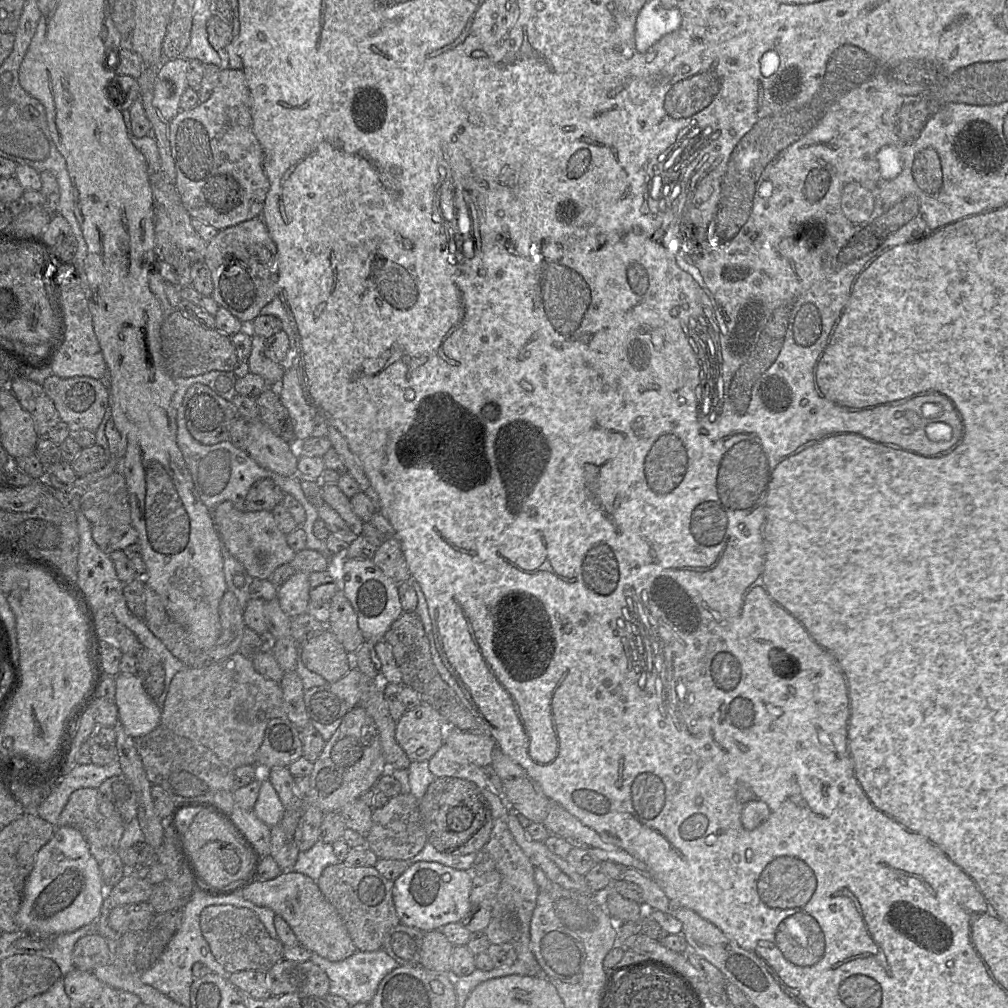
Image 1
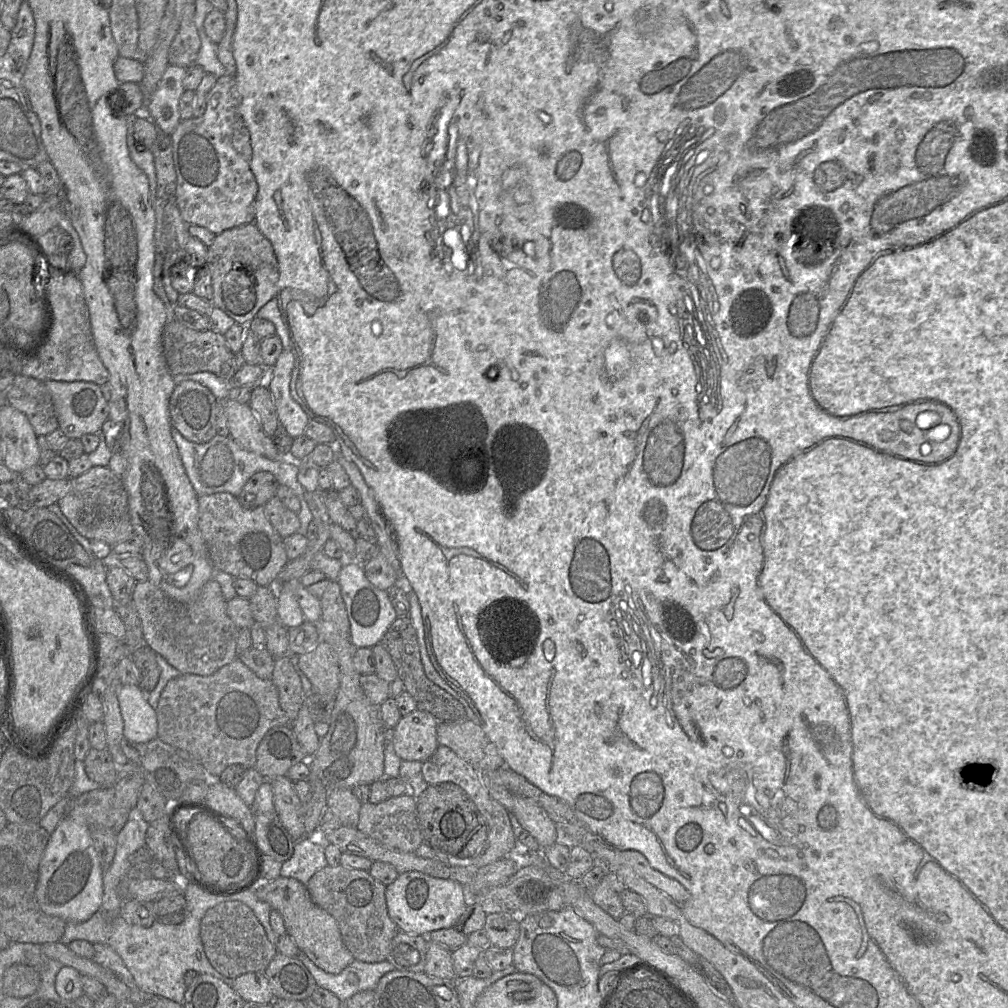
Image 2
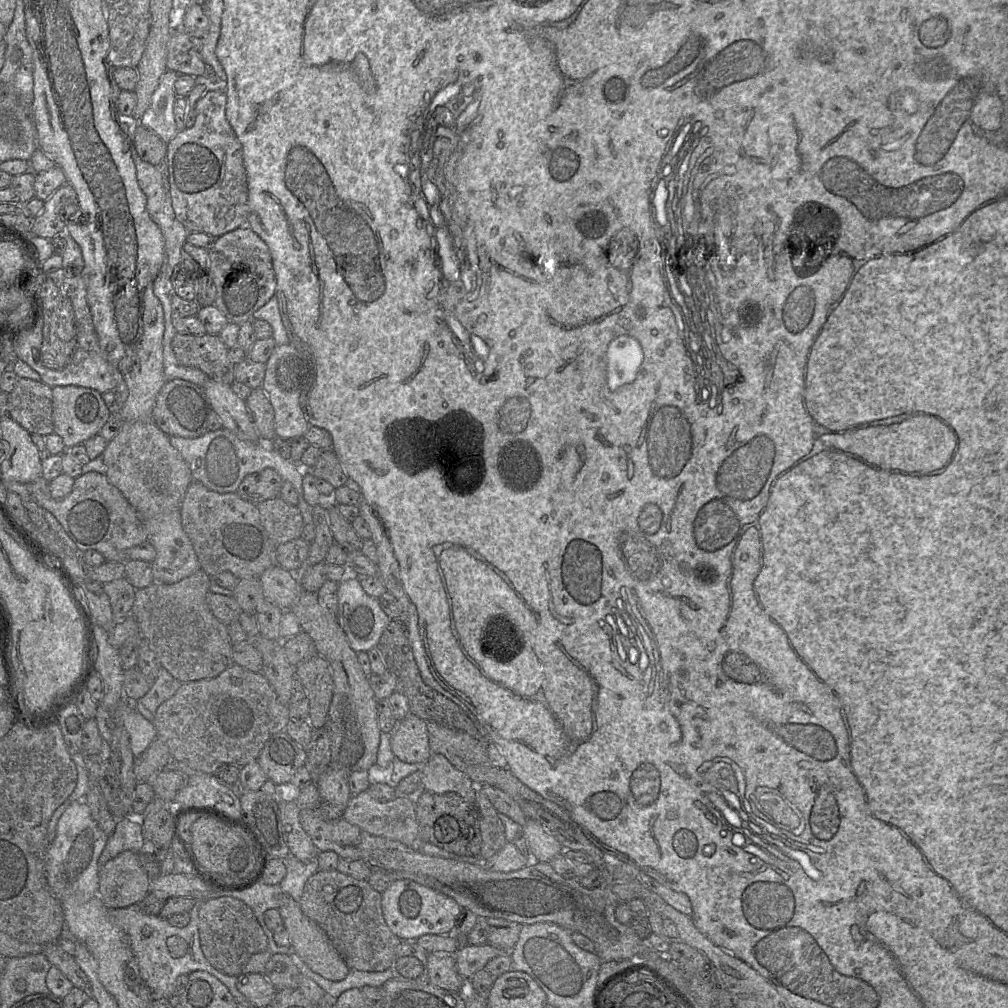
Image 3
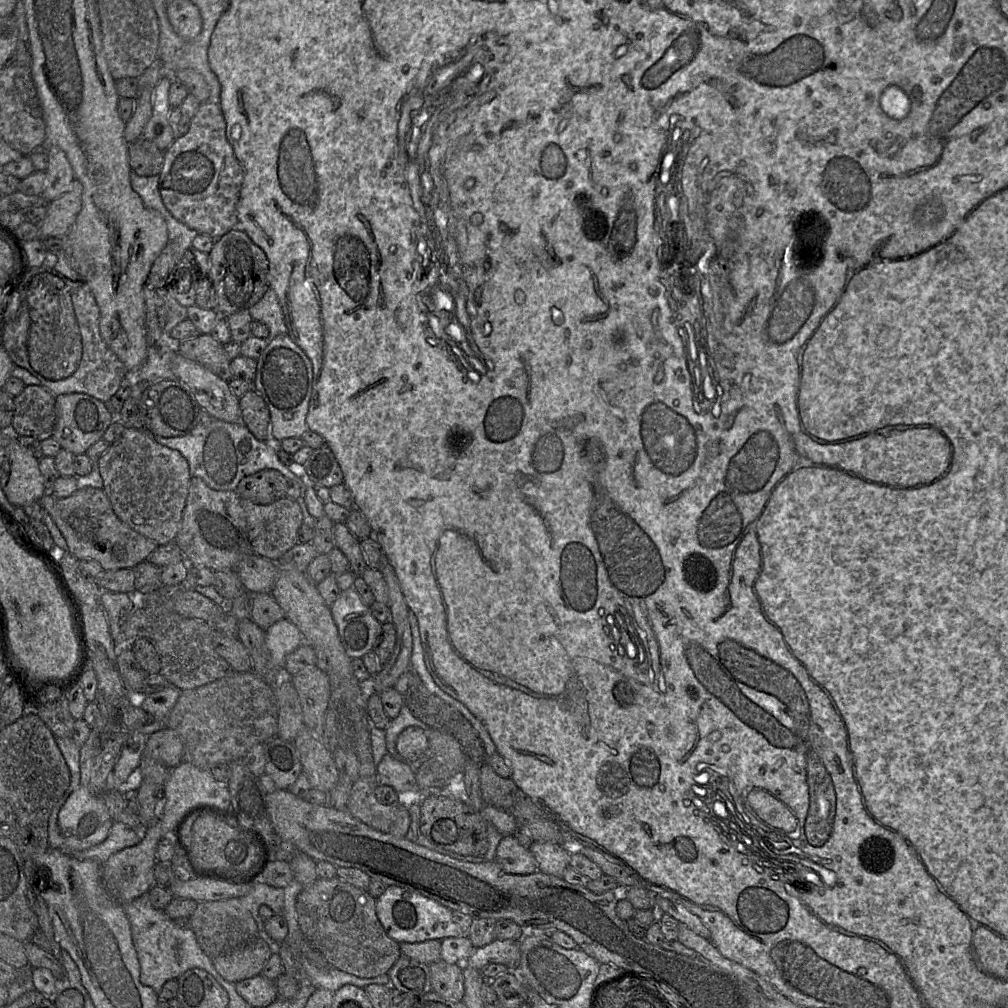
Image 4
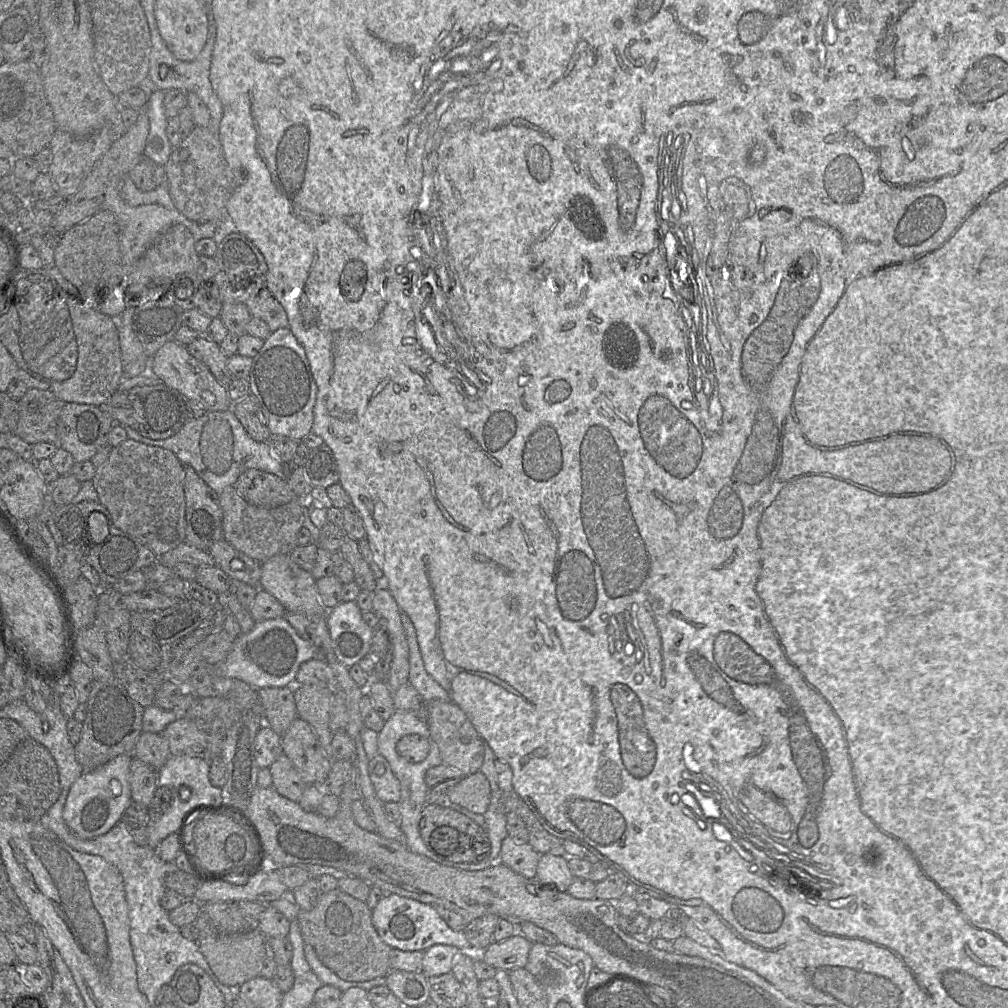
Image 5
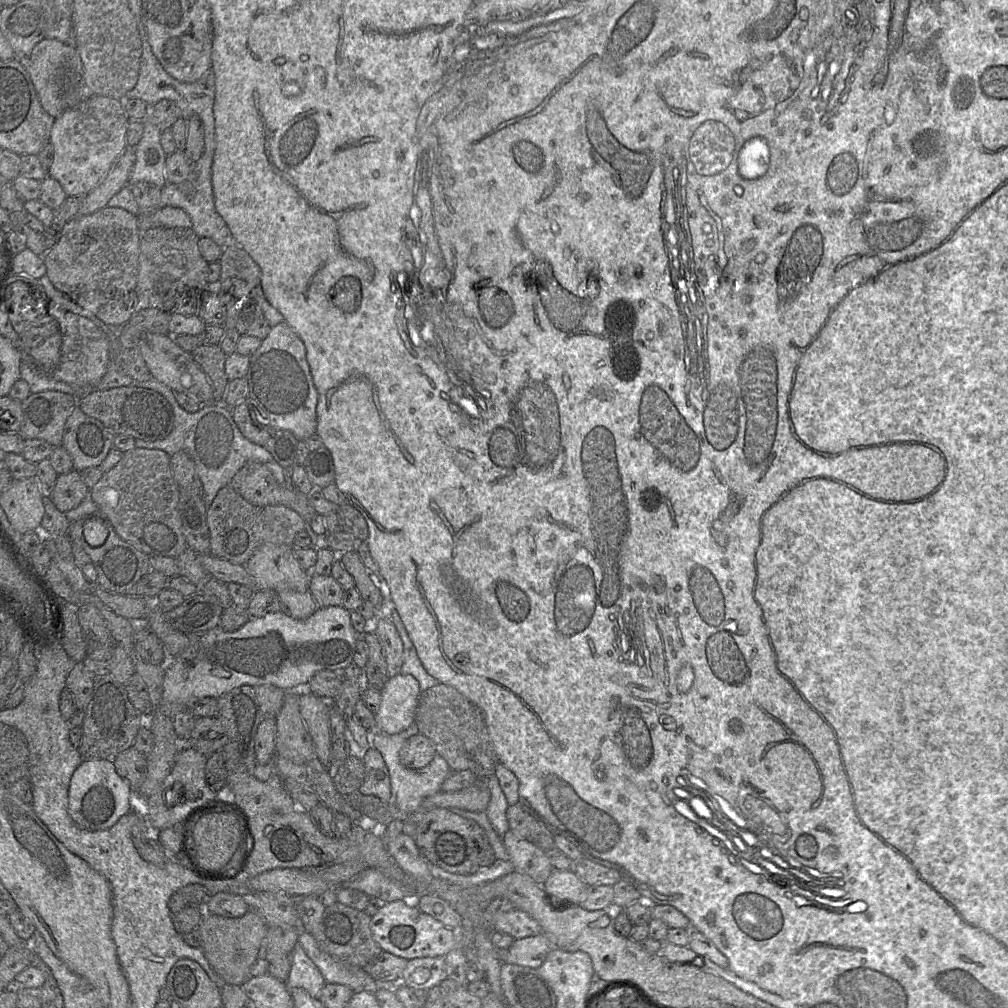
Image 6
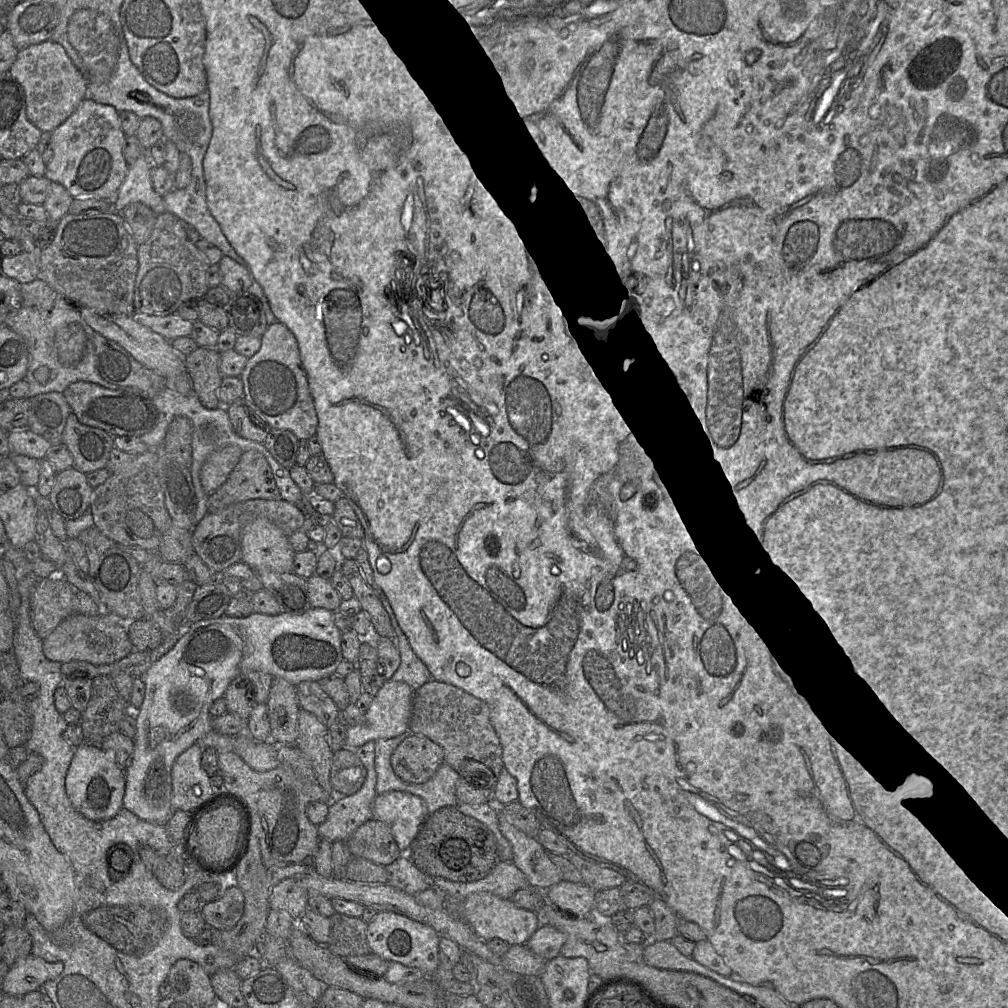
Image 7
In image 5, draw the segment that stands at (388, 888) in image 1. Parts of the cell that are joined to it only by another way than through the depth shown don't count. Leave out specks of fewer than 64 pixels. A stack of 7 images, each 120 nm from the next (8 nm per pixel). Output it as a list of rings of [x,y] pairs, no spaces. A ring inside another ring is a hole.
[[[336,888],[327,893],[322,893],[313,909],[309,911],[300,909],[297,920],[303,940],[314,948],[320,961],[340,978],[351,982],[363,982],[377,977],[386,977],[389,973],[389,954],[393,948],[383,942],[378,935],[372,923],[372,910],[366,902]]]

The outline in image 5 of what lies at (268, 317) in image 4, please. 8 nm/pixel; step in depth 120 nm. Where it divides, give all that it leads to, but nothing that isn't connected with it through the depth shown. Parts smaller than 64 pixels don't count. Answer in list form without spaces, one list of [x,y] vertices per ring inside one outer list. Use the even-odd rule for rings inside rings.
[[[265,287],[245,305],[253,317],[263,320],[269,326],[271,332],[289,326],[284,308]]]

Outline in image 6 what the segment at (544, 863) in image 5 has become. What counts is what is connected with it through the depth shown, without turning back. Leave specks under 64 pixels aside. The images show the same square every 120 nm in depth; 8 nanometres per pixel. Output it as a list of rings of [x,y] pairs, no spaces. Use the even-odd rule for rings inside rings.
[[[553,869],[551,875],[542,885],[551,901],[564,899],[577,905],[587,897],[587,885],[571,870]]]

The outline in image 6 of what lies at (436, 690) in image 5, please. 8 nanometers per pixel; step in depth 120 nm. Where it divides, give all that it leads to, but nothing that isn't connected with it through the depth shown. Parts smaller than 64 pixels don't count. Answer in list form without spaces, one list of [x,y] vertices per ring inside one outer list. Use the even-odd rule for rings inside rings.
[[[389,604],[387,612],[388,617],[395,625],[403,642],[403,664],[399,674],[412,675],[419,682],[420,693],[437,685],[439,681],[432,677],[423,667],[417,655],[416,648],[408,636],[397,610]]]

